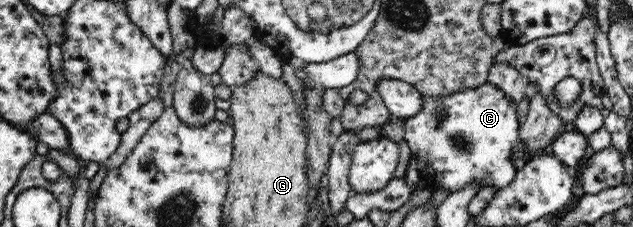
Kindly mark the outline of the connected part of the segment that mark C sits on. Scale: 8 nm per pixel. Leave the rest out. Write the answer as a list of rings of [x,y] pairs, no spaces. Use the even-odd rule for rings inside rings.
[[[489,81],[471,89],[457,90],[451,95],[422,94],[422,97],[421,109],[415,115],[402,119],[402,124],[405,131],[404,139],[411,151],[417,150],[421,158],[425,156],[429,160],[430,169],[433,171],[433,177],[429,181],[432,188],[445,188],[454,192],[475,180],[481,187],[497,186],[497,189],[501,189],[513,181],[519,164],[509,161],[508,155],[516,139],[520,137],[519,119],[516,115],[518,103],[510,101],[510,97],[507,97],[503,90]],[[437,107],[445,107],[449,111],[448,119],[442,122],[442,126],[433,126],[433,109]]]

